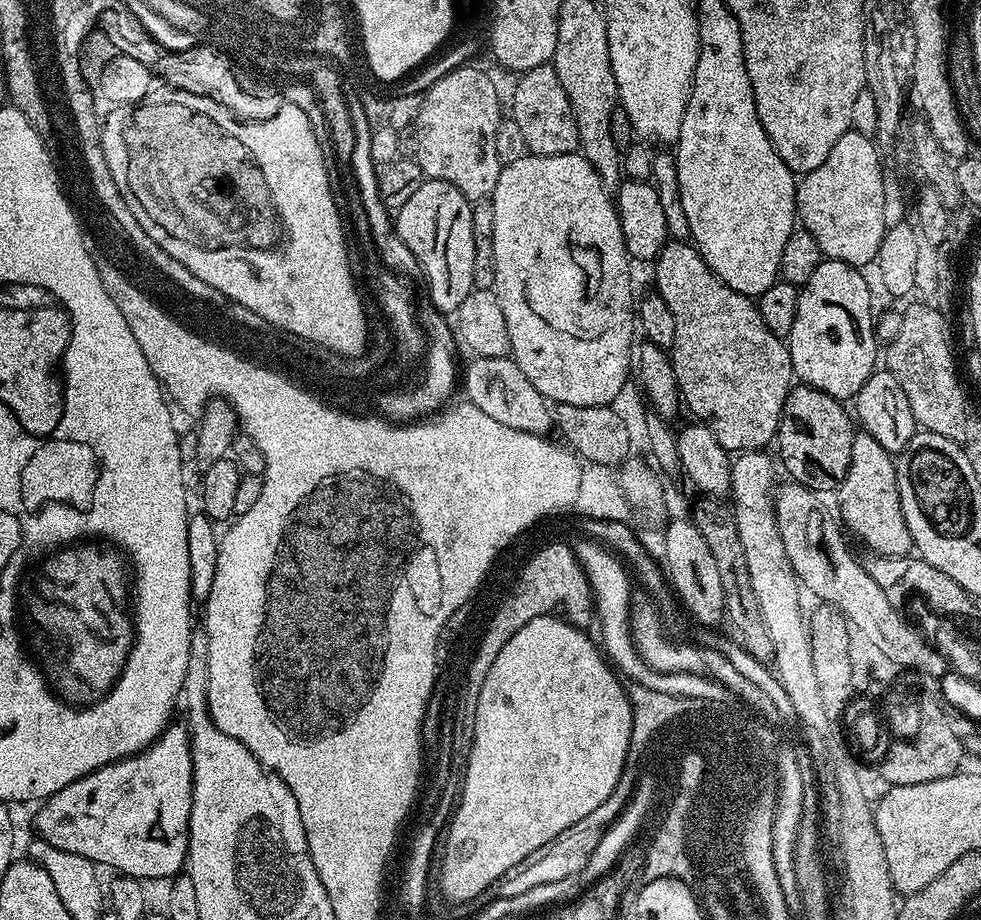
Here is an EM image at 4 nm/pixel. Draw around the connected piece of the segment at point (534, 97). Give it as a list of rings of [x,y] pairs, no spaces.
[[[551,63],[521,72],[517,80],[520,81],[512,92],[510,117],[514,122],[518,122],[527,151],[534,156],[557,156],[576,152],[579,149],[578,126],[575,125],[566,90],[562,90],[562,82],[558,82],[558,74]]]

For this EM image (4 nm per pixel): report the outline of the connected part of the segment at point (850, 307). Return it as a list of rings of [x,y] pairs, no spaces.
[[[824,258],[799,293],[798,314],[786,338],[793,377],[841,402],[855,398],[878,368],[870,293],[859,267]]]

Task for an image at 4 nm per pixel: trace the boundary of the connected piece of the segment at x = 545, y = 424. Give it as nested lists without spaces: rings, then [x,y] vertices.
[[[472,356],[469,364],[462,368],[462,392],[466,395],[467,403],[478,406],[486,418],[494,418],[494,422],[502,422],[502,426],[510,426],[514,430],[529,432],[535,436],[544,436],[554,428],[554,412],[550,402],[539,392],[534,390],[534,382],[522,374],[522,370],[516,365],[516,361],[503,356],[502,358],[486,358],[485,356]]]

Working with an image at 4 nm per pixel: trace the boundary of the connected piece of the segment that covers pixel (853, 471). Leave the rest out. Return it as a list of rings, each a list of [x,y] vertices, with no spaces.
[[[860,430],[852,437],[850,466],[838,489],[839,496],[838,516],[843,527],[851,535],[853,532],[868,547],[869,553],[877,556],[906,556],[913,551],[910,526],[906,526],[906,518],[902,514],[896,460],[893,453],[874,442],[869,432]]]

